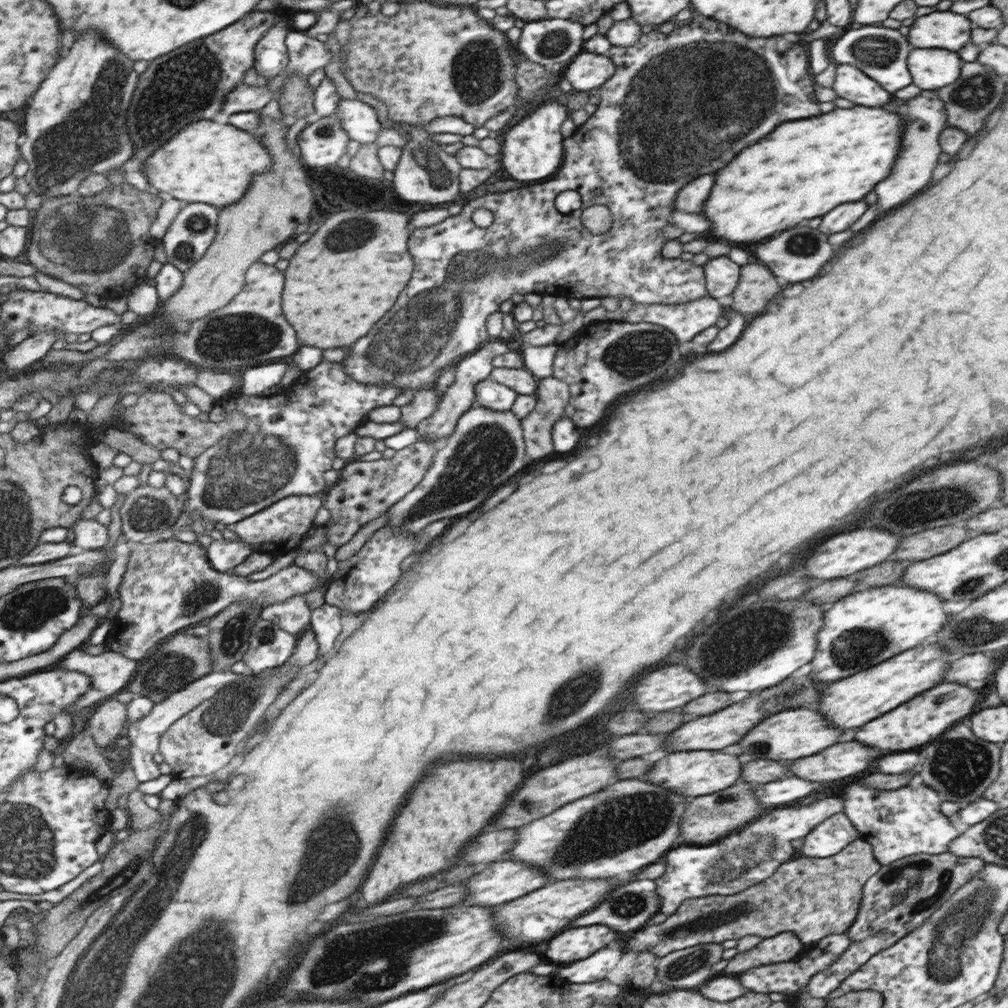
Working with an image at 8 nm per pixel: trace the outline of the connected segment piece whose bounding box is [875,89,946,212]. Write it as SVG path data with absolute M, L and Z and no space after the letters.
M937 89L919 94L917 98L911 98L905 102L909 114L909 126L905 126L905 158L897 162L897 170L893 170L893 178L885 178L881 186L877 186L877 212L887 212L905 200L909 200L915 192L919 192L923 186L927 186L931 170L937 164L939 158L939 144L937 144L937 134L943 128L945 122L945 104L935 94Z

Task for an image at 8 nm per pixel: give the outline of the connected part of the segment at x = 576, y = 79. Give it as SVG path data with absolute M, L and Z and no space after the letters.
M579 54L567 66L564 66L559 78L564 78L573 90L585 92L591 88L599 88L605 80L611 78L615 65L608 56L599 54Z

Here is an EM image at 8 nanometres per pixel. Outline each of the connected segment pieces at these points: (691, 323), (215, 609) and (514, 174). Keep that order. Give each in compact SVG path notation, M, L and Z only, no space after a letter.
M713 297L697 298L691 302L683 302L683 304L634 304L629 312L619 312L619 308L614 311L607 311L606 319L610 321L625 321L628 323L649 323L657 326L665 327L665 330L676 334L677 342L687 342L691 338L699 334L701 330L709 328L715 324L715 320L721 316L721 306Z
M154 539L131 544L130 548L126 571L118 587L121 606L112 619L113 630L107 638L107 645L109 650L133 660L147 656L151 648L160 646L181 631L190 631L195 625L208 623L235 602L268 607L312 591L321 581L317 572L301 568L294 562L260 581L221 572L209 562L208 548L197 541Z
M556 101L543 103L529 116L522 118L505 133L499 154L500 166L509 174L509 178L524 185L528 182L542 182L551 179L564 160L564 140L559 129L563 120L567 120L571 110Z

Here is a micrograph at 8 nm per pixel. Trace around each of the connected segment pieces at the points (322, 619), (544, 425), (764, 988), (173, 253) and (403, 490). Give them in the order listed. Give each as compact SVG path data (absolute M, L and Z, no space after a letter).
M326 603L312 611L312 628L317 632L317 640L321 646L317 662L321 662L321 660L327 662L337 654L338 648L335 648L335 642L337 642L339 634L343 632L341 609L339 606Z
M553 376L538 381L534 393L535 406L520 418L525 436L525 457L529 460L541 460L553 454L551 426L564 416L564 408L569 400L566 382Z
M843 931L841 934L832 934L821 938L821 941L817 943L809 943L803 946L804 951L788 962L756 967L747 970L745 973L739 973L737 976L733 975L732 978L738 980L740 986L747 991L765 994L770 992L794 994L801 991L809 983L811 976L826 970L840 955L845 954L849 943L850 939L847 931Z
M204 202L182 204L180 211L161 240L168 263L185 272L200 262L217 236L220 214L220 208Z
M418 438L407 447L396 450L393 457L387 460L359 461L345 465L339 472L340 480L325 497L325 507L330 511L330 519L323 526L328 542L335 547L345 546L367 522L383 514L416 489L432 464L437 446L439 444L433 440Z

